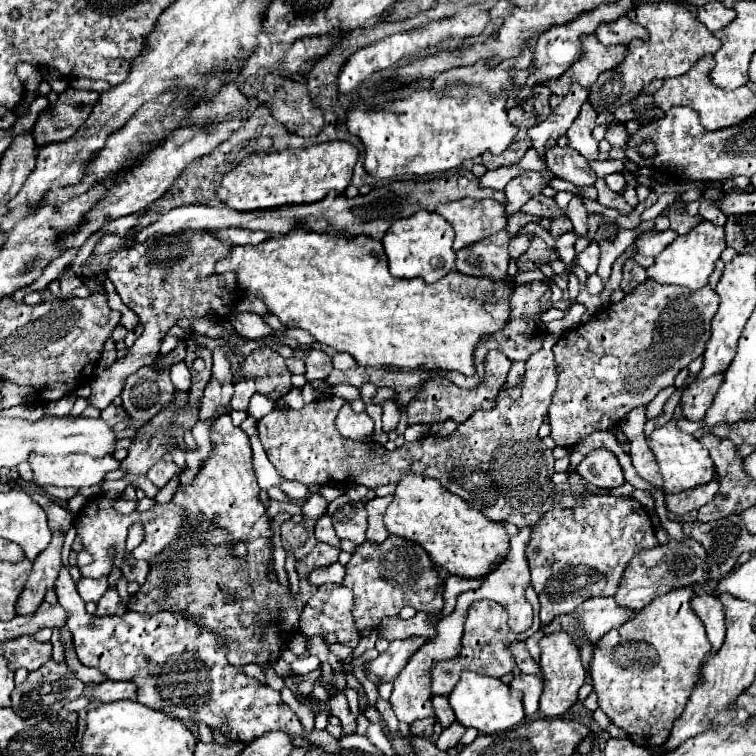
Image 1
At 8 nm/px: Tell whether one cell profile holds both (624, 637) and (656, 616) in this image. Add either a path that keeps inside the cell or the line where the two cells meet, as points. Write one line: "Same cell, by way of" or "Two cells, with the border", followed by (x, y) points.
Same cell, by way of (640, 624)

